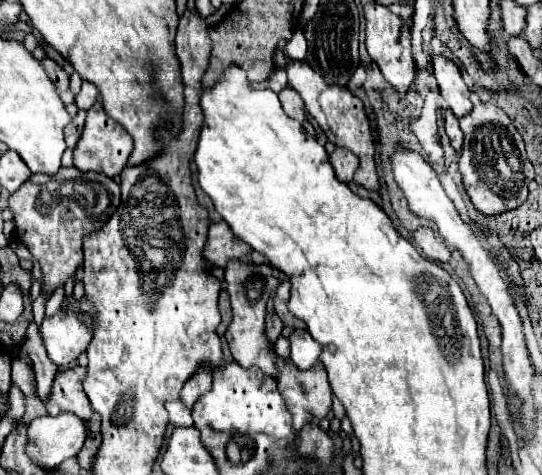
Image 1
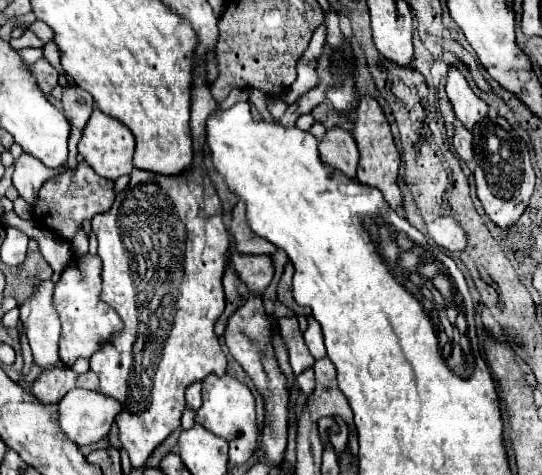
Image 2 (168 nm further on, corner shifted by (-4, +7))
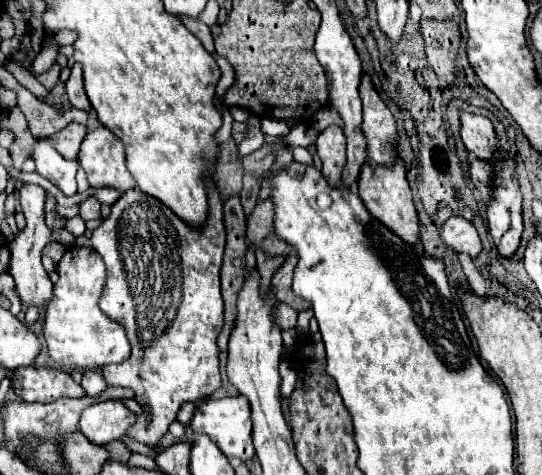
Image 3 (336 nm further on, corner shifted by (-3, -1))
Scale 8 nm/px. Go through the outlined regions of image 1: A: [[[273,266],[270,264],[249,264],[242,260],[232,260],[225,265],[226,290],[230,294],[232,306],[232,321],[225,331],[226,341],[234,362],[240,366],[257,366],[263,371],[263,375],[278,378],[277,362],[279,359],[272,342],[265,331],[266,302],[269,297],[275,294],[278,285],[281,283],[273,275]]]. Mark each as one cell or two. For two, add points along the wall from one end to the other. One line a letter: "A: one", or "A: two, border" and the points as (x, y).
A: one

